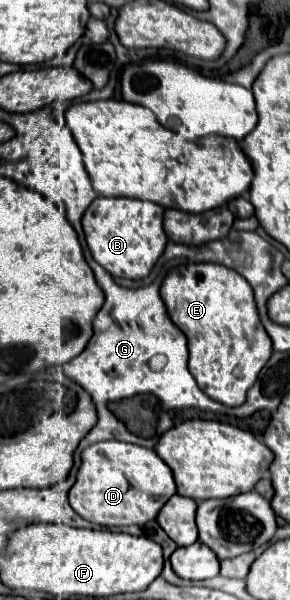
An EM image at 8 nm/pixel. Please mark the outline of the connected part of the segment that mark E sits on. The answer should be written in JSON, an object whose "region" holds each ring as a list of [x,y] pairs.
{"region":[[[182,264],[160,286],[170,320],[186,334],[190,372],[200,390],[224,406],[240,406],[272,354],[272,340],[260,324],[252,288],[222,264]]]}

